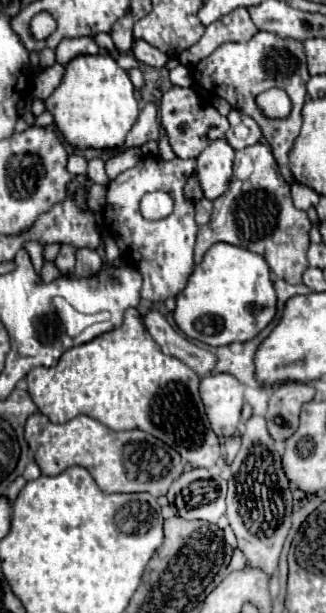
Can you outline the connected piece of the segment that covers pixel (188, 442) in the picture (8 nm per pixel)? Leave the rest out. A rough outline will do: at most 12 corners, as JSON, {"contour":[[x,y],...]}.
{"contour":[[136,309],[34,367],[52,423],[142,429],[192,467],[220,443],[200,377],[166,357]]}

